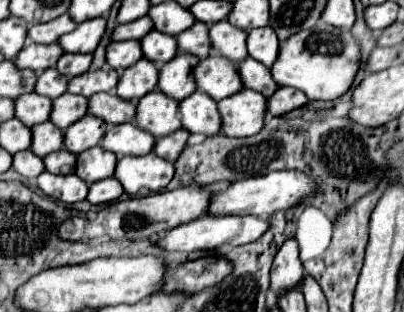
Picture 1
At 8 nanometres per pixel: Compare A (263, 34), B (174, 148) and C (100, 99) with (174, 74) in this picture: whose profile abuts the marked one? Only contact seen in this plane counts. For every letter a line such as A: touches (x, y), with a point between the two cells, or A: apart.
A: apart
B: apart
C: apart

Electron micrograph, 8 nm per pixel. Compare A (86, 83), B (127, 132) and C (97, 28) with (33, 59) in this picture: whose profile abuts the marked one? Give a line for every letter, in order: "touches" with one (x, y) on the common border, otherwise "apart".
A: apart
B: apart
C: touches (62, 46)

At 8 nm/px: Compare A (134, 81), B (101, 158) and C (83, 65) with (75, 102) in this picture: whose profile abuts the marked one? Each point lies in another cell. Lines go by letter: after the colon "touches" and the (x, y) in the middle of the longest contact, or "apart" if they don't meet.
A: apart
B: apart
C: apart

